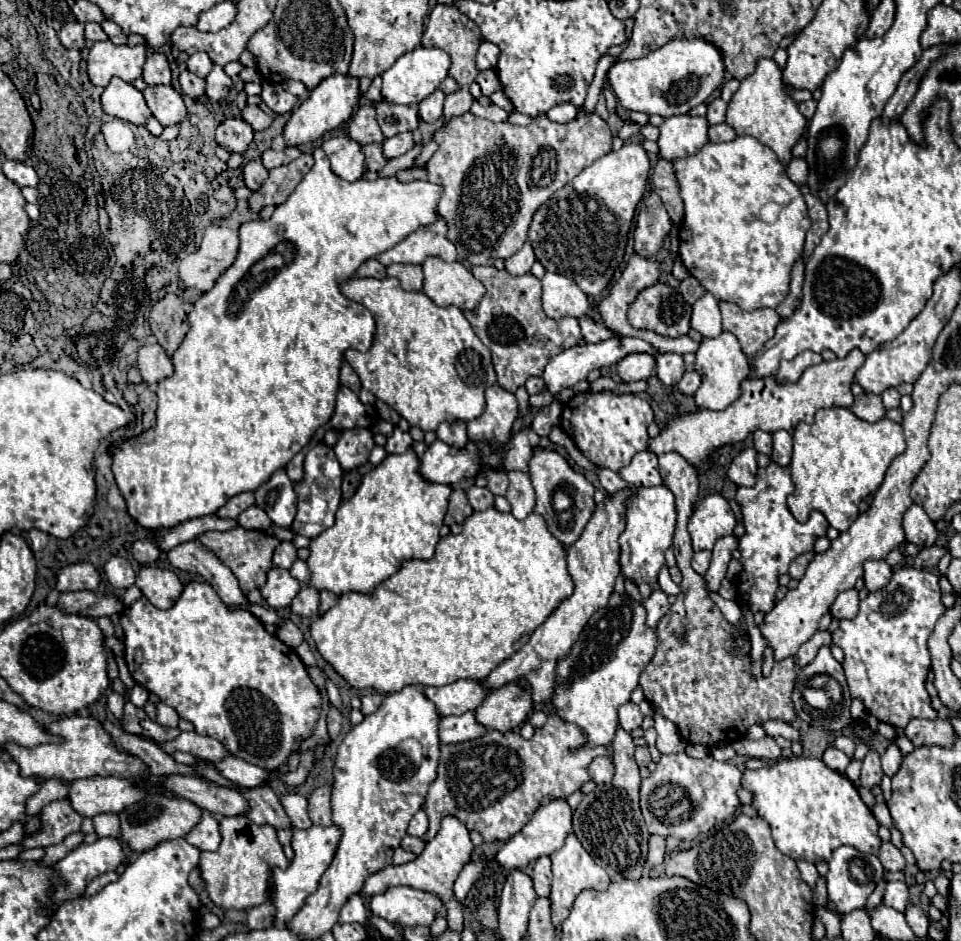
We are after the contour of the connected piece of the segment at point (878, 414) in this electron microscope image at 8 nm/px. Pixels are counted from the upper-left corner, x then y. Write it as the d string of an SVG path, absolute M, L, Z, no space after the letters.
M877 394L859 396L851 406L851 412L855 412L855 416L859 416L865 422L879 422L885 418L885 408L883 408L881 396Z

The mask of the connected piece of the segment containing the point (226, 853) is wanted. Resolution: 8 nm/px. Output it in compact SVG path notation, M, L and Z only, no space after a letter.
M229 816L219 822L221 844L215 852L201 852L201 878L209 890L211 900L229 910L249 910L269 900L273 868L287 868L289 860L277 840L273 826L257 826L245 816Z

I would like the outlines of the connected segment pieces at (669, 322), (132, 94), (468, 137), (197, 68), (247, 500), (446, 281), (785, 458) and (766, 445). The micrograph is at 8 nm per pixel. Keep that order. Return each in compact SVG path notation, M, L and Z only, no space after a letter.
M657 282L637 294L627 312L633 328L651 330L661 336L677 338L691 328L691 306L687 314L687 302L669 284Z
M117 76L103 90L101 104L109 116L127 120L131 124L145 124L147 118L151 116L151 110L145 104L143 94L133 84Z
M583 110L579 112L579 116L567 124L555 124L555 122L549 122L543 114L537 116L529 126L513 126L513 124L495 124L491 120L485 120L485 118L477 118L473 116L471 112L465 112L463 116L457 116L453 118L445 128L437 130L433 140L439 144L439 150L433 154L433 158L427 162L427 174L429 174L429 182L433 184L439 184L443 186L441 190L441 198L439 198L439 208L437 212L445 218L449 230L447 230L447 236L451 242L457 244L457 252L459 252L459 260L467 258L471 264L491 264L495 256L499 258L509 258L513 256L527 240L527 230L529 230L529 224L531 224L531 218L535 214L535 210L555 192L559 190L561 186L565 186L569 180L573 180L585 166L593 164L597 158L601 158L603 154L611 152L611 130L607 126L605 120L601 120L597 114L585 114Z
M195 52L187 60L187 70L197 74L197 76L201 76L201 78L205 78L211 68L213 68L213 62L205 52Z
M243 492L243 494L233 496L221 510L217 510L217 516L221 516L221 518L237 518L243 510L247 510L253 504L255 504L255 494L253 492Z
M429 256L423 262L423 272L423 292L437 306L457 306L459 310L471 310L485 294L485 286L461 262L445 262L439 256Z
M785 430L773 432L773 454L771 460L779 466L789 466L791 462L791 452L793 452L793 438Z
M755 430L753 432L753 442L755 442L755 450L763 452L763 454L771 454L771 434L763 432L763 430Z

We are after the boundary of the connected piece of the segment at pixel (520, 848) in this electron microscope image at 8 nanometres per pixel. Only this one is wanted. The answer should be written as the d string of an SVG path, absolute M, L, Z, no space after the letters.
M551 800L547 806L539 806L537 812L533 814L531 822L523 826L521 832L517 832L495 856L493 860L497 860L503 868L507 870L515 870L515 868L525 868L531 860L537 860L541 856L549 856L555 850L559 850L565 844L567 834L573 830L571 826L571 818L573 818L573 808L567 804L567 800Z

